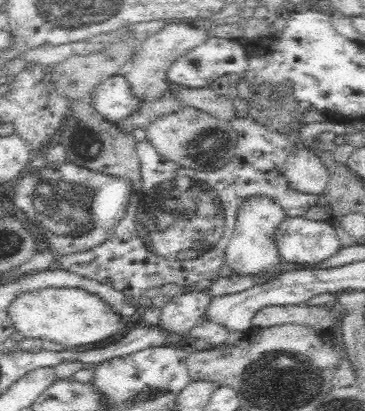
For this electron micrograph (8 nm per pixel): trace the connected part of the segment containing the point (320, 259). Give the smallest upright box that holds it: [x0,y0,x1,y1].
[274,216,342,267]

